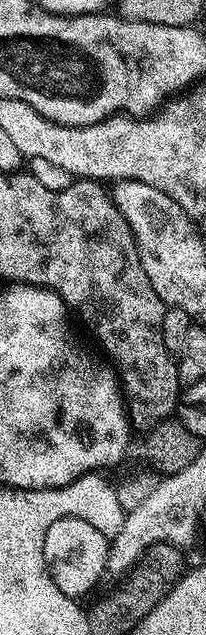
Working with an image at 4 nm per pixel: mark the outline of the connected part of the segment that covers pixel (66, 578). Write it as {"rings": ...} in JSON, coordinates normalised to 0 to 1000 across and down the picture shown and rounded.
{"rings":[[[374,814],[267,819],[209,849],[214,883],[267,923],[325,940],[403,942],[398,937],[437,932],[519,901],[529,854],[529,847],[413,819]]]}

